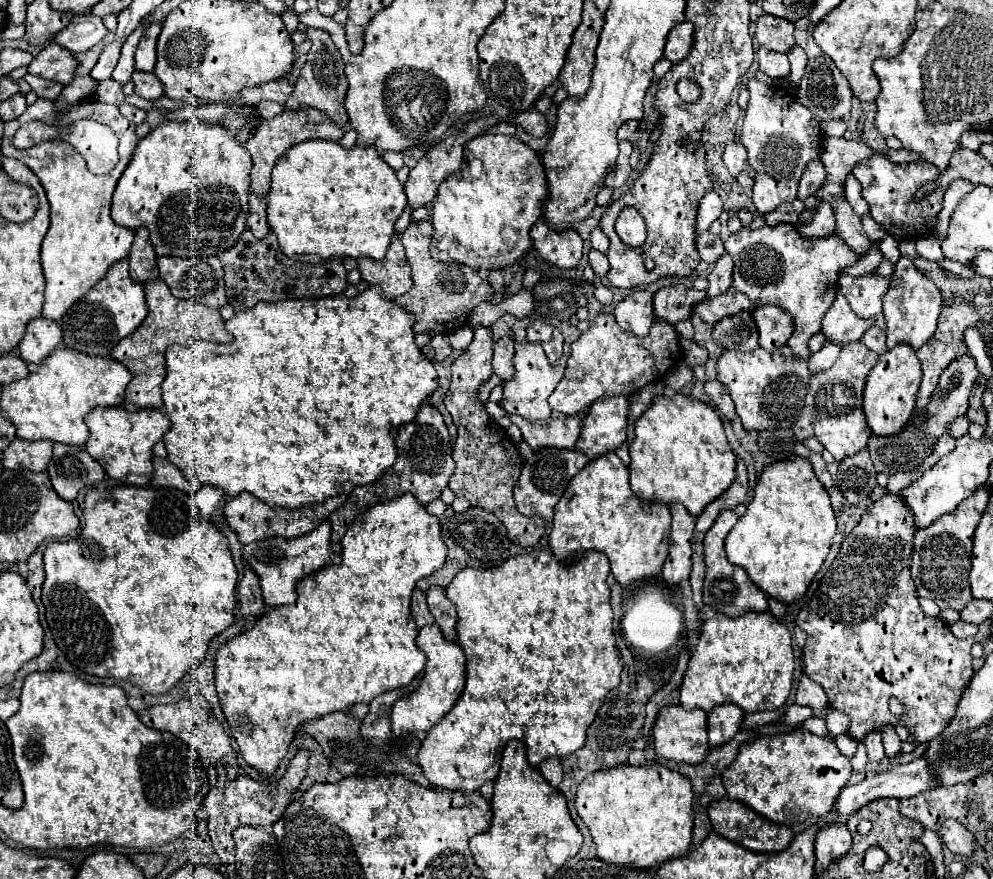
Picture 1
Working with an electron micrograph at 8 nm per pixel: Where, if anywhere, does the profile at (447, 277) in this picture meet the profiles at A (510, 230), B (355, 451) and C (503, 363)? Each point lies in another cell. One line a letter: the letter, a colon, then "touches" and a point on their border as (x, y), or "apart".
A: touches (447, 260)
B: touches (408, 312)
C: apart

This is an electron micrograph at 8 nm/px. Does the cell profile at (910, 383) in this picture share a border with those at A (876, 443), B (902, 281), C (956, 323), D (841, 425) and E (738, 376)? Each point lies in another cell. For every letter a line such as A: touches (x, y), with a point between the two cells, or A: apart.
A: touches (898, 431)
B: touches (903, 343)
C: touches (921, 378)
D: touches (863, 396)
E: apart

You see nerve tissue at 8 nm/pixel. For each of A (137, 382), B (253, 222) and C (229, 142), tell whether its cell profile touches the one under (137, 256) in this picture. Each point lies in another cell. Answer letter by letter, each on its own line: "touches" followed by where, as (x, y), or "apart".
A: touches (150, 279)
B: apart
C: touches (149, 238)

